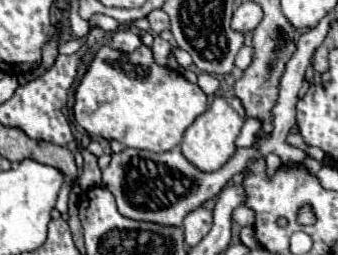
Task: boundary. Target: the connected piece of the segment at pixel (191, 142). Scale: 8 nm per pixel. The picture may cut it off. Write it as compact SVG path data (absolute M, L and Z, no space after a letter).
M216 96L212 100L212 104L208 106L208 110L198 116L194 120L194 124L184 132L184 140L182 140L182 154L200 170L204 172L212 172L220 166L224 166L228 162L228 158L234 154L236 150L236 138L240 134L240 128L246 120L246 112L244 106L240 104L240 100L236 96Z

